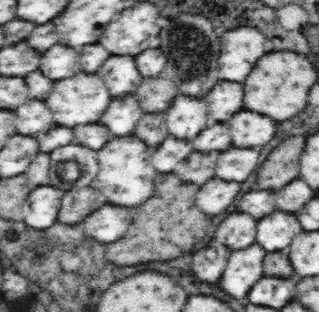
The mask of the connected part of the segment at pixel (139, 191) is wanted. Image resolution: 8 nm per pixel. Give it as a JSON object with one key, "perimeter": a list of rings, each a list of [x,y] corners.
{"perimeter":[[[123,136],[123,138],[113,138],[111,142],[105,144],[97,152],[99,160],[99,176],[91,182],[93,188],[101,190],[101,194],[117,206],[137,206],[147,202],[153,196],[153,180],[157,176],[157,170],[149,162],[153,156],[153,148],[149,148],[145,142],[133,136]]]}

